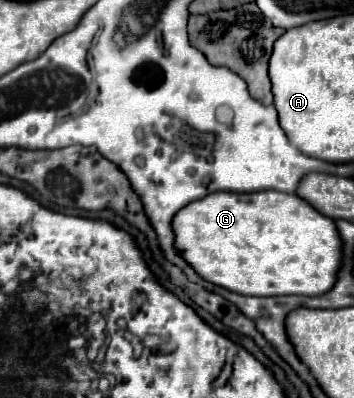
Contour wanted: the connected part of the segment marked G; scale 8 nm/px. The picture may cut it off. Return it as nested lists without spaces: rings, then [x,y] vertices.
[[[262,190],[254,194],[212,192],[190,202],[172,218],[174,248],[196,270],[196,274],[216,286],[244,296],[282,296],[282,294],[322,294],[336,282],[338,272],[338,230],[334,220],[318,214],[296,194]]]

